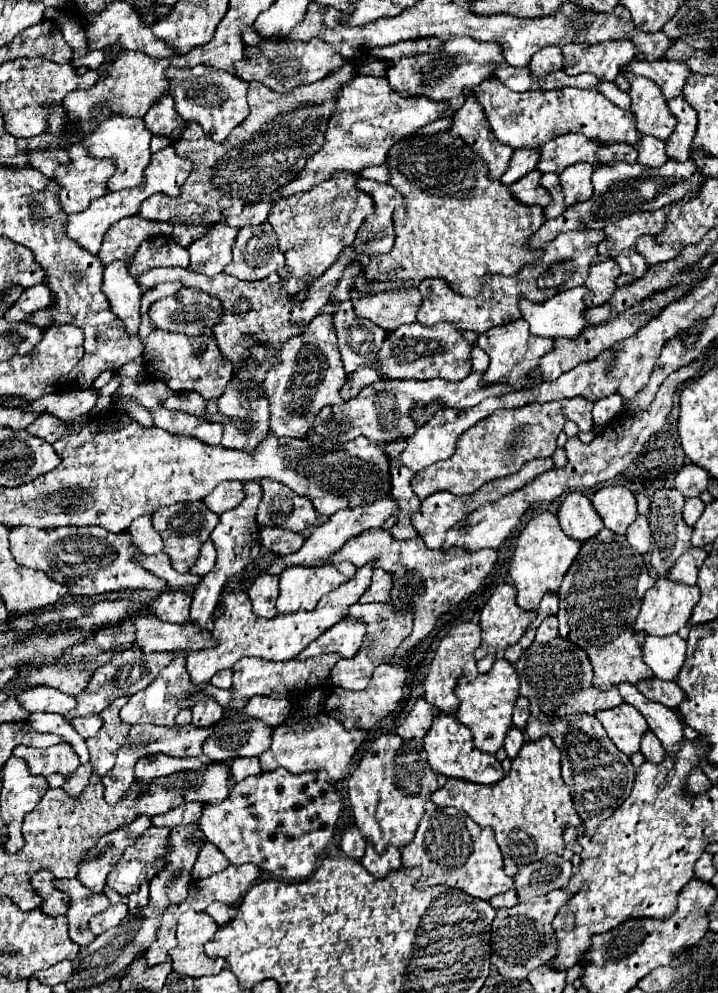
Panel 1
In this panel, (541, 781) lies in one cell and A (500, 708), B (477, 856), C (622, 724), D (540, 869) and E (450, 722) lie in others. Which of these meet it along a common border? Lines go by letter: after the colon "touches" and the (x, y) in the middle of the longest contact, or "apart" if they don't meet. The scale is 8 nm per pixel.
A: apart
B: touches (483, 827)
C: apart
D: touches (536, 861)
E: touches (477, 782)

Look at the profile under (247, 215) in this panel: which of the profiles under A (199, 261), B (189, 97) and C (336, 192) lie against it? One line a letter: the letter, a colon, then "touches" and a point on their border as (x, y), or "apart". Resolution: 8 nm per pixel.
A: touches (231, 226)
B: apart
C: touches (268, 212)

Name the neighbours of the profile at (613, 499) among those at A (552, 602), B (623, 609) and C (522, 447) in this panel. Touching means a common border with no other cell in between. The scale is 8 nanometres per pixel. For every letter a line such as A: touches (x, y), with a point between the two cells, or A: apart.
A: apart
B: touches (613, 532)
C: apart

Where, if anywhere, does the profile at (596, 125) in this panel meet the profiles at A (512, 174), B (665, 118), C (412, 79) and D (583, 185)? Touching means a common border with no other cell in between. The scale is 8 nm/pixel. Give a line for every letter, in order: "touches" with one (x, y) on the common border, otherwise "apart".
A: touches (527, 146)
B: touches (634, 120)
C: touches (481, 82)
D: apart

